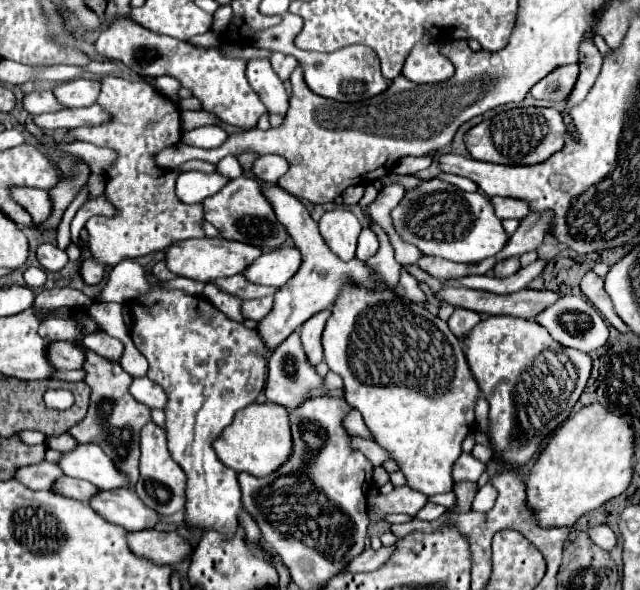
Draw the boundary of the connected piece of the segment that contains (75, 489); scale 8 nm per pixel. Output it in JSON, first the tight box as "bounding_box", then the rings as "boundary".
{"bounding_box":[53,477,99,501],"boundary":[[[73,477],[61,479],[61,483],[57,483],[57,487],[53,487],[53,491],[79,499],[79,501],[89,501],[93,495],[99,493],[99,489],[93,487],[89,481],[81,481],[81,479],[73,479]]]}

